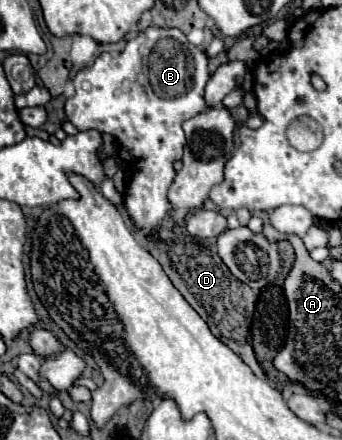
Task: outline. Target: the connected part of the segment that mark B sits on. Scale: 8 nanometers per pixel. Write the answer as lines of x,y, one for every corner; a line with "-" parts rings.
149,26
147,30
139,32
133,40
127,42
125,50
113,58
111,54
103,52
91,66
81,68
75,78
75,94
65,102
65,114
77,130
95,128
101,134
111,134
121,148
129,150
131,154
131,180
125,192
125,208
127,214
135,220
139,230
135,232
137,238
153,230
171,210
171,202
167,202
167,190
175,178
173,162
183,156
185,134
181,128
183,120
189,120
197,112
205,108
203,90
209,80
207,68
207,54
205,50
193,46
187,36
179,28
157,28

